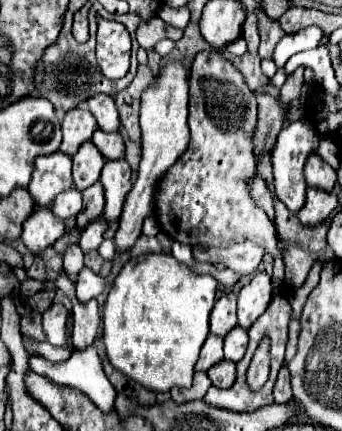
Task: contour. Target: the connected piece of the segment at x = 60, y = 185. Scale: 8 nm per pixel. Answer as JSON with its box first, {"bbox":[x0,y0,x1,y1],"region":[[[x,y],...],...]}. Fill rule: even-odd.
{"bbox":[27,152,73,206],"region":[[[53,152],[49,156],[35,158],[33,178],[27,186],[37,206],[51,206],[55,196],[73,186],[71,178],[71,158],[63,152]]]}

